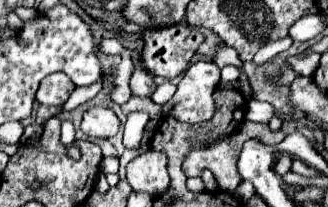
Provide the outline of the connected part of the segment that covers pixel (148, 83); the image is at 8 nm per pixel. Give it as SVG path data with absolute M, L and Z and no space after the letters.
M136 67L130 79L130 89L132 89L132 95L136 97L152 97L152 93L156 91L156 83L152 75L148 75L142 67Z

